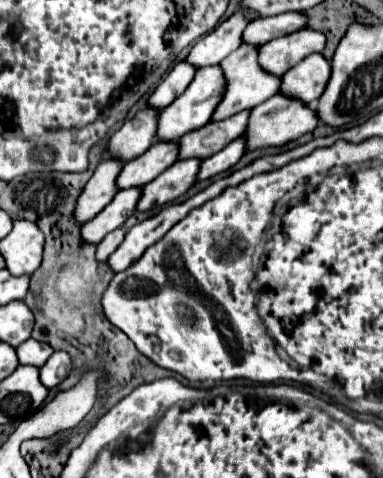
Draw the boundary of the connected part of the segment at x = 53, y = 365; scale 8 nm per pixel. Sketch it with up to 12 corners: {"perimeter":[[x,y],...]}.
{"perimeter":[[53,352],[41,366],[39,380],[55,388],[71,372],[67,352]]}

